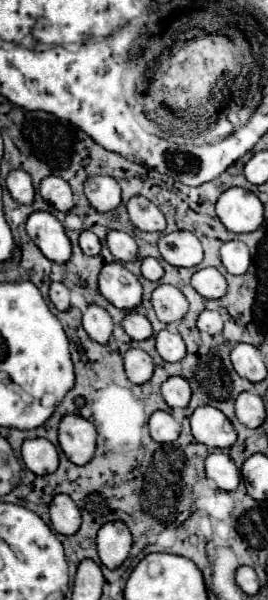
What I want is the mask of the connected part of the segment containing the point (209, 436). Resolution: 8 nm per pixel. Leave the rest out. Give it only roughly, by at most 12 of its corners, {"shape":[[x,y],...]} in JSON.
{"shape":[[214,407],[190,417],[194,439],[228,449],[236,443],[230,419]]}

